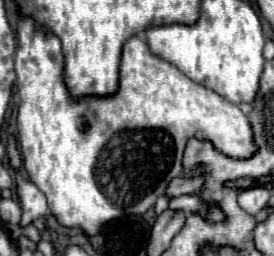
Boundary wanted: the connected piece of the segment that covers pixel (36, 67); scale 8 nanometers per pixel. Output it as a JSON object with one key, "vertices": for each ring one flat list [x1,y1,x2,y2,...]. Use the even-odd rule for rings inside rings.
{"vertices":[[22,16,20,22,18,22,18,50,16,50,16,76,18,76,18,94,20,94,20,108,18,108,18,142,20,142,20,152,22,152,22,160,24,160,24,168,30,176,30,180,44,192,46,200,48,200,48,208,50,212,56,216,58,224,66,226,66,228,80,228,84,234,88,236,96,236,100,234,100,230,120,218,120,216,130,216,130,214,144,214,148,208,154,206,156,198,164,194,166,186,170,184,172,178,180,176,184,172,182,168,182,156,184,156,184,148,186,148,186,142,190,138,196,138,196,140,208,140,214,150,230,156,230,158,250,158,256,154,258,146,254,142,254,130,250,126,250,120,246,114,242,114,242,110,236,106,236,104,230,104,226,102,222,96,214,94,212,90,192,82,188,76,184,76,176,66,172,66,170,62,166,62,164,58,156,56,150,52,148,44,140,38,140,36,134,36,130,38,126,44,124,44,124,50,122,50,122,64,120,64,120,88,114,96,108,96,108,98,96,98,96,96,86,96,86,98,80,98,80,100,74,100,68,92,68,88,64,86,64,80,62,80,62,68,64,68,64,56,62,56,62,48,60,48,60,40,46,32,42,26,38,26,34,20]]}

